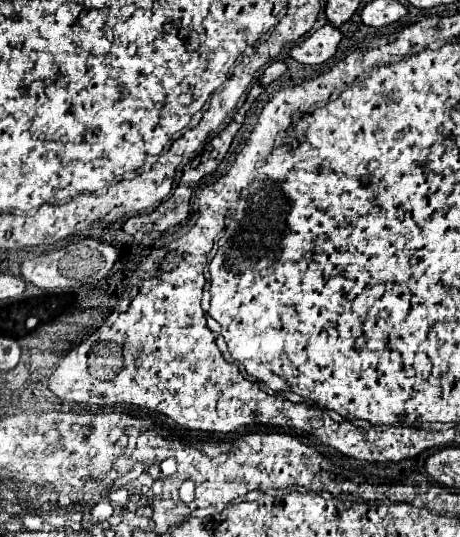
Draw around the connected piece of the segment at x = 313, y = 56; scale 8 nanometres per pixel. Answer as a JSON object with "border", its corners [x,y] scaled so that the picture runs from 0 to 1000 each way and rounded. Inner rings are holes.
{"border":[[[709,43],[704,50],[683,58],[670,73],[661,73],[652,84],[635,88],[630,106],[652,117],[696,121],[709,117],[730,99],[739,76],[743,76],[743,58],[722,43]]]}

